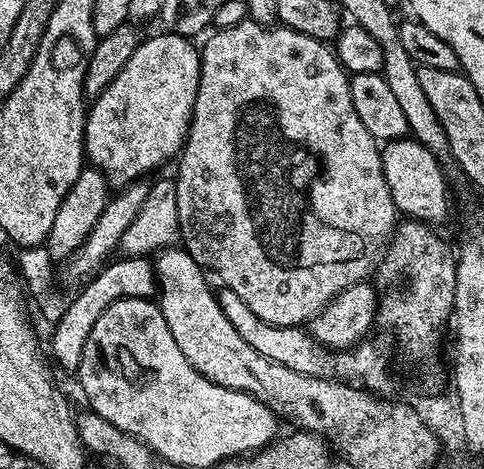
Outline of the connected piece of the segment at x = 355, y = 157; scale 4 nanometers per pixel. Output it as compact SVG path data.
M250 19L241 21L237 23L236 26L231 26L228 29L215 29L210 36L211 35L212 37L209 38L204 45L201 45L199 86L197 87L195 111L191 118L191 128L187 131L187 139L183 142L183 148L177 157L177 162L179 161L179 174L174 174L173 177L175 190L177 191L177 219L179 220L181 245L197 264L203 266L204 270L210 271L212 274L215 272L216 275L223 280L222 284L226 286L226 288L237 291L237 295L241 295L241 299L251 308L253 315L258 315L260 319L265 319L265 323L273 323L274 325L298 325L303 327L312 321L336 295L341 291L345 291L345 287L356 285L359 281L368 280L369 275L367 275L367 272L369 272L370 269L372 272L372 270L376 268L377 262L380 260L389 238L394 234L397 228L397 210L393 203L393 195L389 191L389 183L385 183L381 145L380 142L375 140L373 135L369 135L369 131L365 131L365 123L361 123L361 119L357 119L357 110L353 107L353 95L349 93L351 78L338 57L335 56L330 44L313 39L301 31L291 31L286 27L262 25Z

